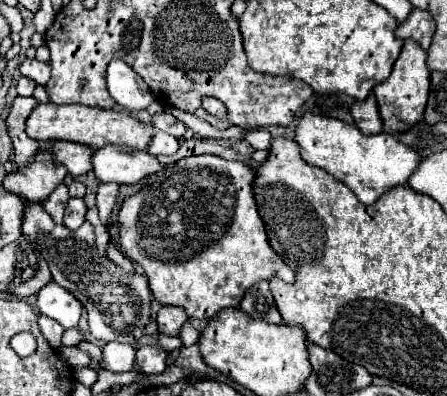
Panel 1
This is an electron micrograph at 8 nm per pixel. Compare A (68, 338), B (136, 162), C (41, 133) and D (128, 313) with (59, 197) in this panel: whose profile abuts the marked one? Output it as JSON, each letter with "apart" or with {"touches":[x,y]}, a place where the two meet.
{"A":"apart","B":"apart","C":"apart","D":{"touches":[49,216]}}

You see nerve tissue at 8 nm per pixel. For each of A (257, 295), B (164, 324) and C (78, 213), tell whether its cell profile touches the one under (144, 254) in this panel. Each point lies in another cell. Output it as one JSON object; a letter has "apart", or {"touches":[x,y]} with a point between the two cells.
{"A":{"touches":[250,287]},"B":{"touches":[179,307]},"C":"apart"}

